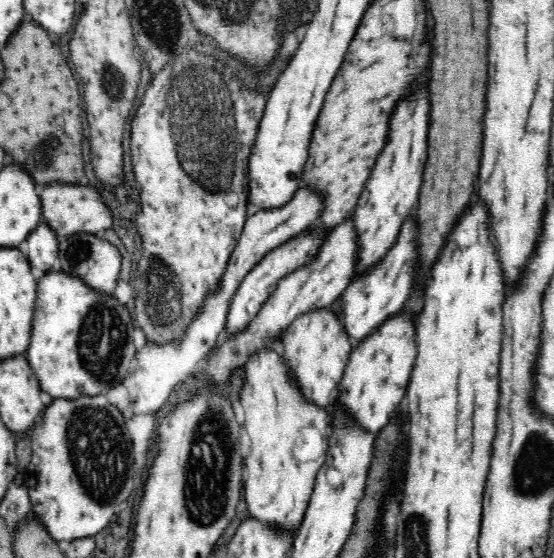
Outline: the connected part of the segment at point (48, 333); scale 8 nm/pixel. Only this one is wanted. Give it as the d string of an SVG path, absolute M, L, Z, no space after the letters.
M50 271L37 283L33 324L25 357L35 371L40 389L53 399L94 397L123 383L138 365L132 333L134 319L118 299L112 299L110 294L96 295L96 291L76 274Z

